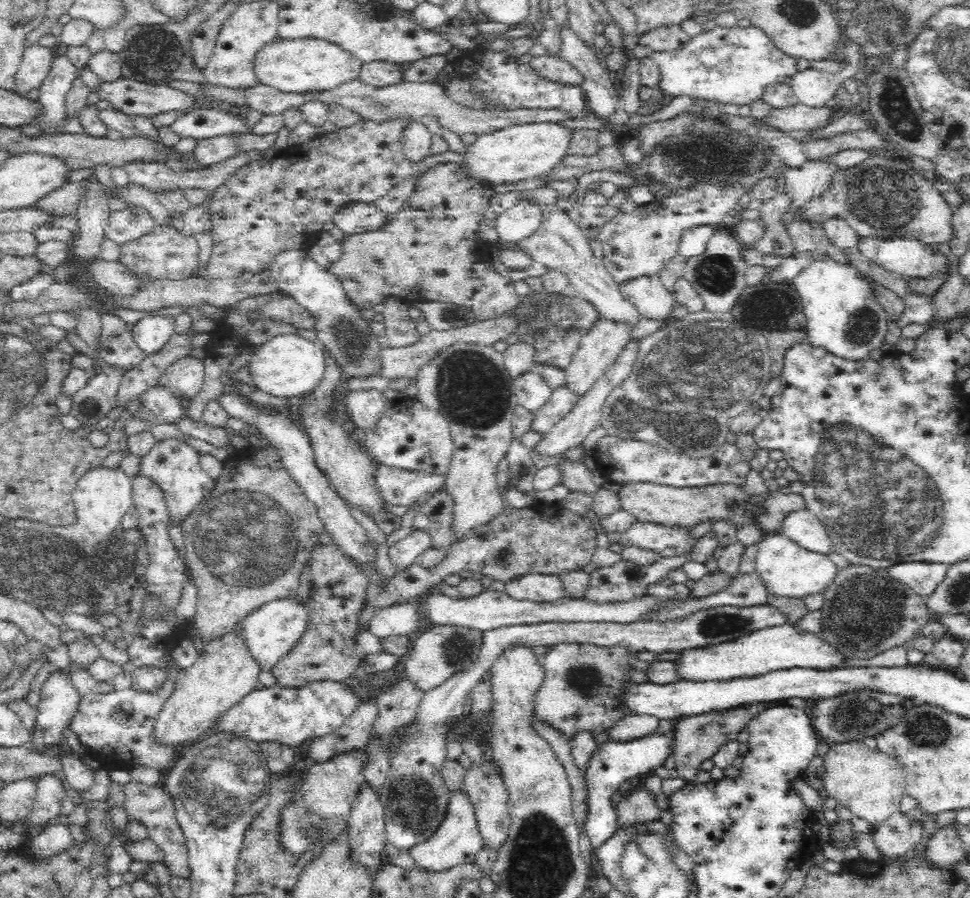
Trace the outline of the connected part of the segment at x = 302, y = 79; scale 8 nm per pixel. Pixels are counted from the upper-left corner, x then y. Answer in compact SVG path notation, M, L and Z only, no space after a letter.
M315 38L276 39L256 55L255 71L262 84L286 93L321 93L359 78L363 62L342 45Z

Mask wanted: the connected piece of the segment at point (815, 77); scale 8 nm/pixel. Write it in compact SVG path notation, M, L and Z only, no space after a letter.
M858 58L859 65L850 65L845 70L830 74L811 66L804 71L798 71L791 76L790 85L799 102L806 106L816 107L832 103L836 91L850 75L855 76L861 67L864 58Z

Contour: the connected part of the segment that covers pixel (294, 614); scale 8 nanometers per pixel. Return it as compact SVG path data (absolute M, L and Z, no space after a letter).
M275 600L252 610L243 620L230 628L228 634L236 635L242 641L246 653L252 657L254 664L258 665L260 672L270 672L302 636L306 624L306 603L297 600Z

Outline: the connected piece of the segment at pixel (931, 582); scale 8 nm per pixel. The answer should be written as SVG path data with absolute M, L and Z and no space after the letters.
M900 562L886 568L892 578L911 586L918 594L924 597L934 592L944 574L948 570L947 564L930 564L922 562Z

